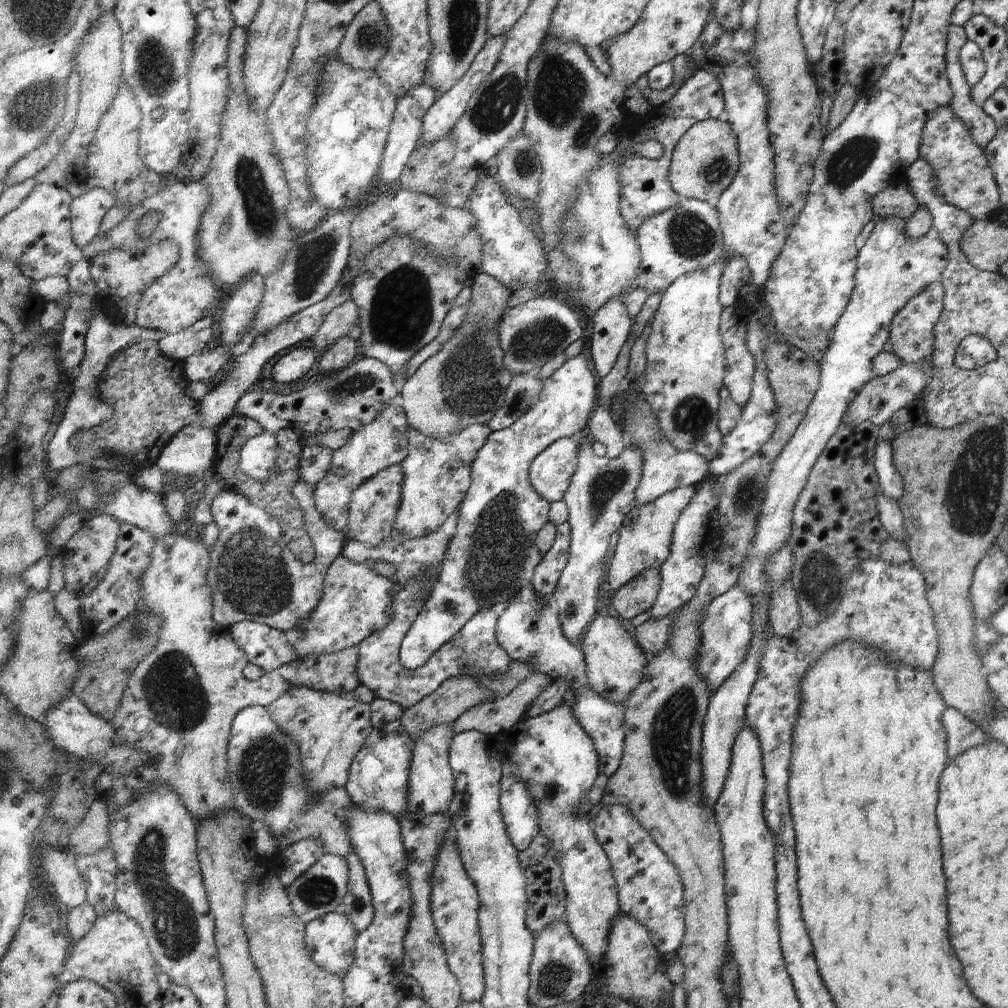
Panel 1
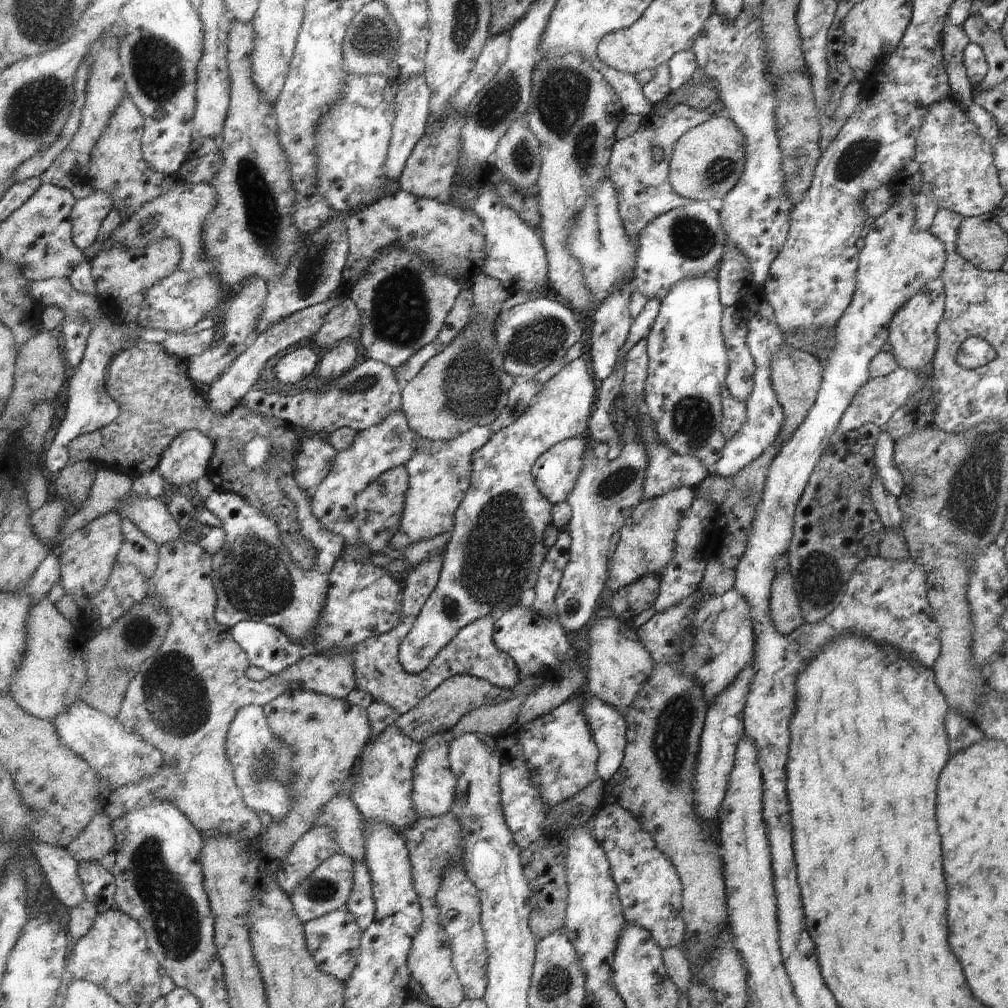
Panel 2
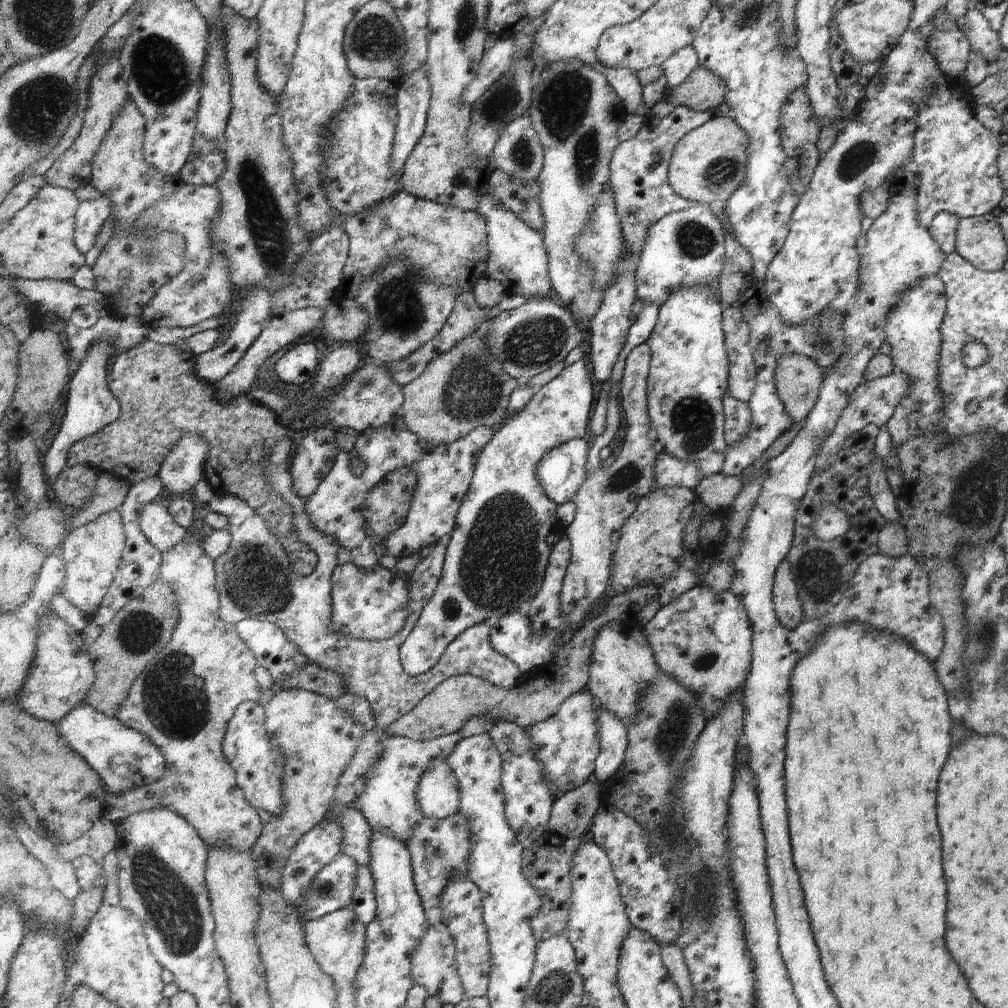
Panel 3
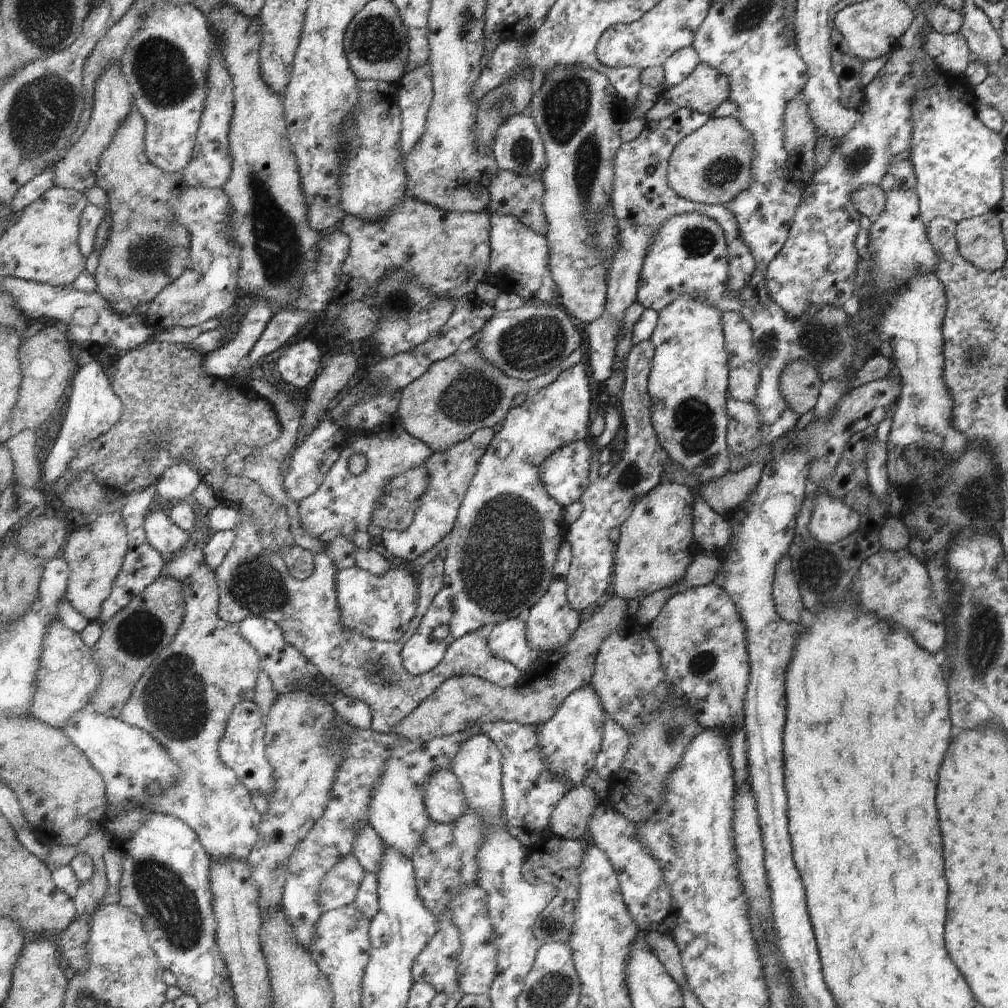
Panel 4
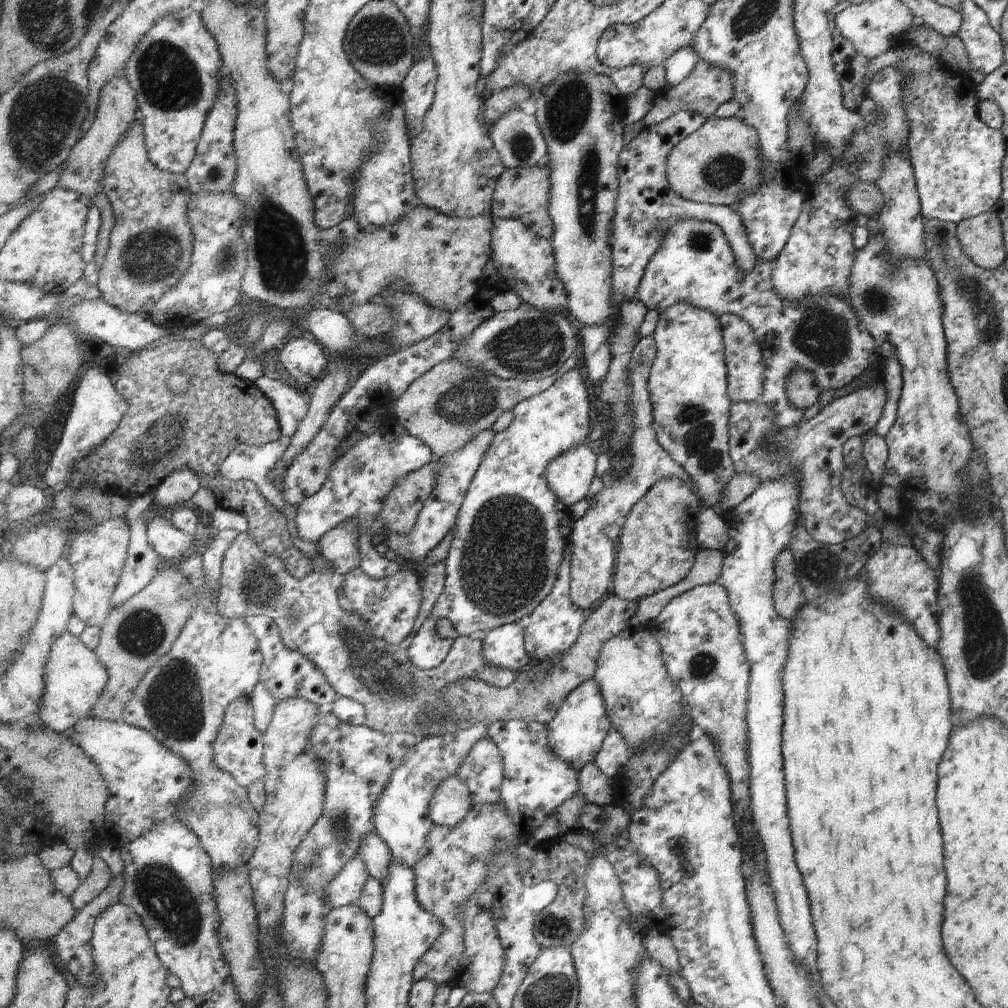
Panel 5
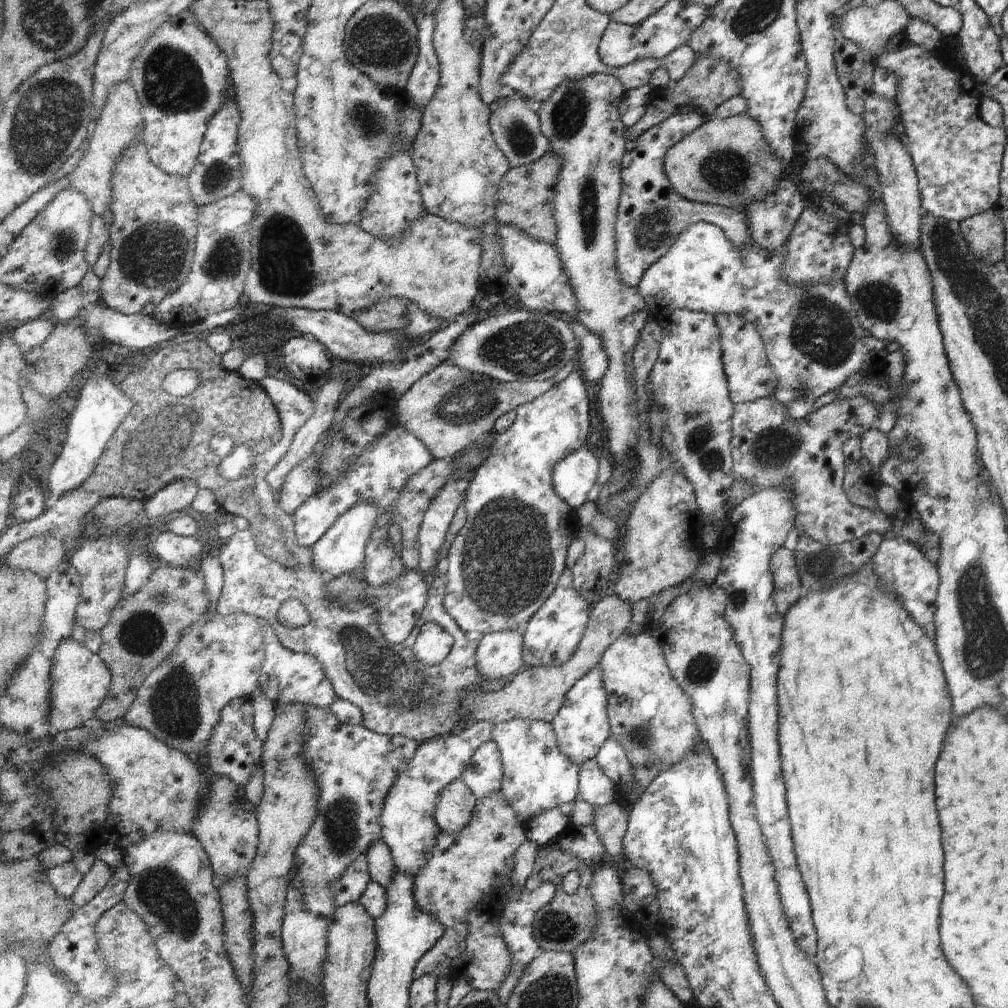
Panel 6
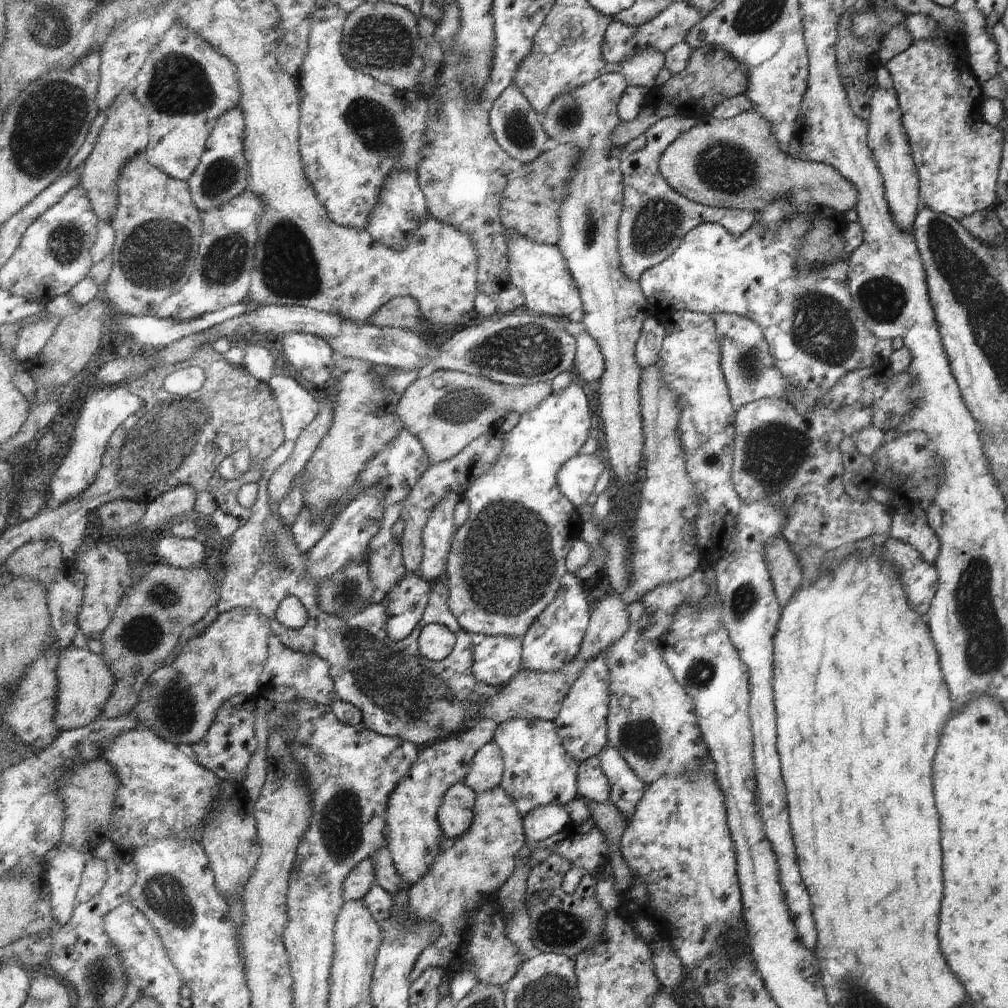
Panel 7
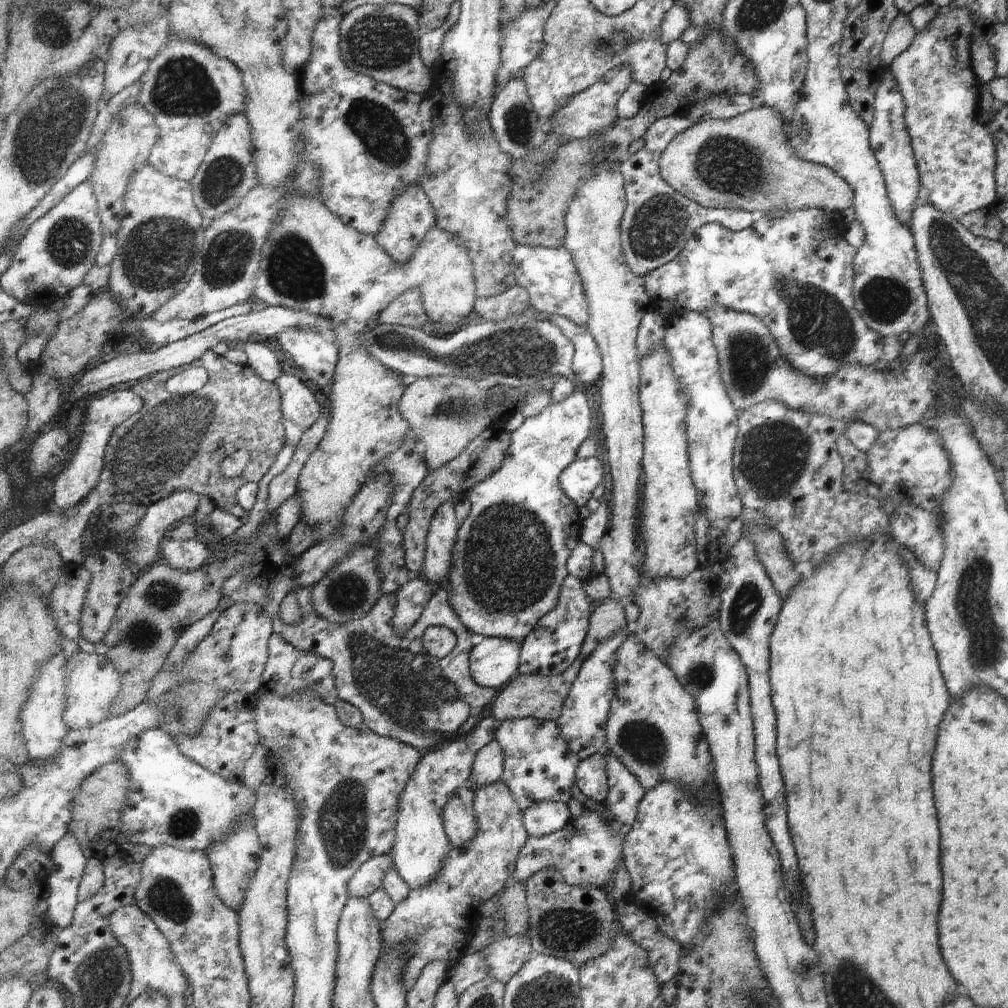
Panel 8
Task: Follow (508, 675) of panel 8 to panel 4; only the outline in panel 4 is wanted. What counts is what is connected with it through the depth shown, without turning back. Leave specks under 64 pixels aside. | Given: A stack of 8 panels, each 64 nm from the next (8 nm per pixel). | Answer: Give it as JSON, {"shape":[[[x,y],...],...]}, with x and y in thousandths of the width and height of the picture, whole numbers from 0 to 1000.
{"shape":[[[523,605],[511,613],[490,619],[483,633],[488,648],[494,654],[512,660],[519,667],[530,663],[538,655],[538,650],[530,646],[522,634],[524,613]]]}

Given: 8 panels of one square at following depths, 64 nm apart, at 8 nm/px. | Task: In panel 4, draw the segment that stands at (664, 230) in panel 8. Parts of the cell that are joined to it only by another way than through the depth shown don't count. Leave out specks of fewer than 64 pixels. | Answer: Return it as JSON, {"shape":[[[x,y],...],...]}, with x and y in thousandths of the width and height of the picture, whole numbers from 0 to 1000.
{"shape":[[[677,107],[650,124],[642,124],[631,138],[618,142],[612,152],[609,161],[611,181],[606,204],[608,212],[612,215],[614,232],[603,272],[603,302],[600,312],[579,326],[584,339],[587,373],[593,378],[600,379],[608,373],[613,333],[618,329],[621,310],[633,298],[640,257],[643,256],[644,249],[651,240],[651,232],[661,218],[682,211],[695,211],[714,223],[723,250],[723,278],[720,287],[732,289],[738,285],[751,266],[747,252],[732,231],[731,218],[728,217],[727,210],[719,206],[719,203],[700,203],[682,198],[672,192],[664,183],[663,169],[668,150],[676,139],[701,122],[703,116],[704,114]]]}

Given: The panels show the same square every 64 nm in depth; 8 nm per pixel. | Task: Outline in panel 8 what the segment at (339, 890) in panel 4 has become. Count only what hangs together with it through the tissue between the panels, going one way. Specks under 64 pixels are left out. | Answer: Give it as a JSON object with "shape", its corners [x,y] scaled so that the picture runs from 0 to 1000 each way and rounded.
{"shape":[[[388,847],[370,850],[360,857],[345,877],[346,889],[365,891],[380,881],[382,868],[390,861],[392,857]]]}

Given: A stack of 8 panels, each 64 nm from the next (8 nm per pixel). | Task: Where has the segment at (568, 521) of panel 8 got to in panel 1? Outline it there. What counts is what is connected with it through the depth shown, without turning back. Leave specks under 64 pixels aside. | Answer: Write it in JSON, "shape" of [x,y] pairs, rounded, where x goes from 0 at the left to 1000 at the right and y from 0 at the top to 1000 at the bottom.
{"shape":[[[577,351],[562,357],[562,360],[547,375],[541,376],[540,380],[537,397],[512,417],[511,421],[496,428],[489,428],[467,460],[467,483],[460,498],[456,500],[453,530],[444,542],[438,567],[422,596],[421,604],[415,609],[397,641],[398,657],[406,665],[421,662],[426,653],[439,639],[443,639],[474,607],[493,603],[495,579],[497,589],[503,585],[509,585],[511,589],[511,583],[515,589],[521,580],[527,579],[532,563],[539,558],[540,550],[533,543],[533,531],[546,518],[548,499],[537,492],[528,480],[526,467],[529,457],[554,437],[561,434],[573,435],[575,429],[581,426],[586,409],[594,402],[590,399],[594,395],[592,375]]]}

